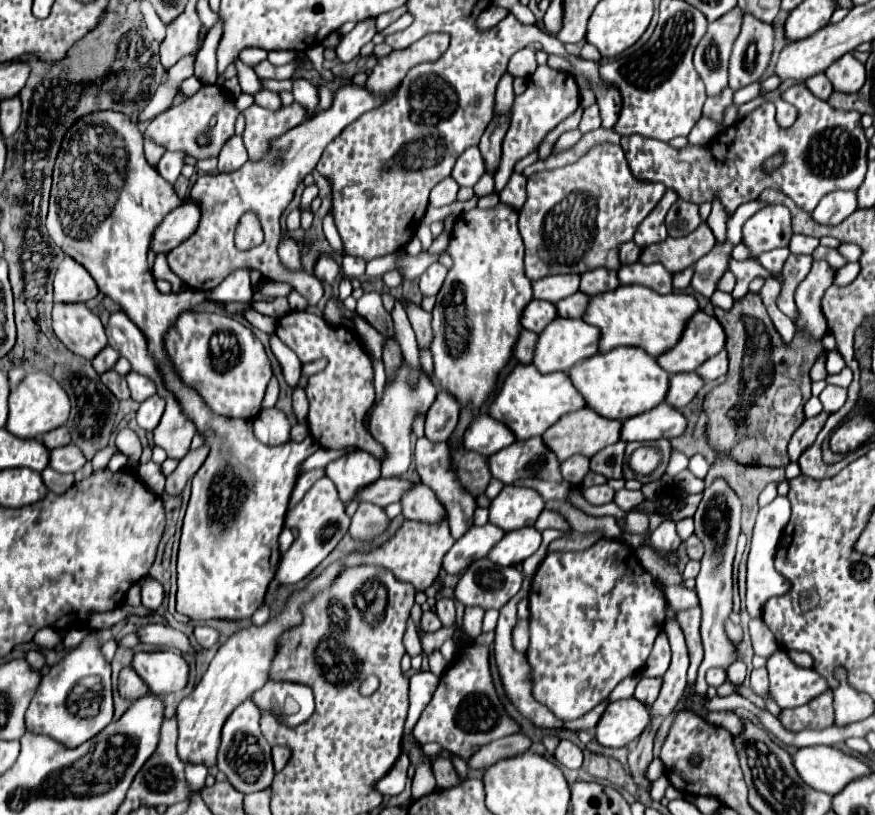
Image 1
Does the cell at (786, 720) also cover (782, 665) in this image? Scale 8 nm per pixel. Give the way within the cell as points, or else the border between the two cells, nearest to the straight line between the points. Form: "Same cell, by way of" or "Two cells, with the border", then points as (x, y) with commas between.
Two cells, with the border (782, 709), (793, 709), (796, 707), (804, 706), (806, 703), (813, 701), (815, 698), (818, 698), (818, 695), (824, 694), (827, 690), (830, 689)

